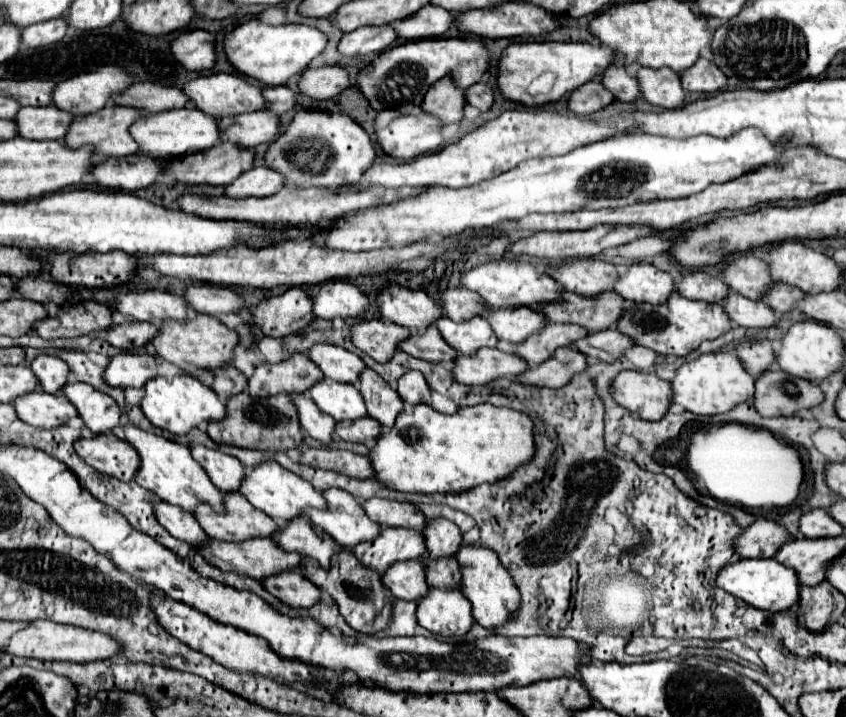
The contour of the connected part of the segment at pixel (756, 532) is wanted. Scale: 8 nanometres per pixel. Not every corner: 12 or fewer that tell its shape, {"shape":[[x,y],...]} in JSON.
{"shape":[[757,519],[735,541],[741,559],[773,557],[787,541],[775,521]]}

